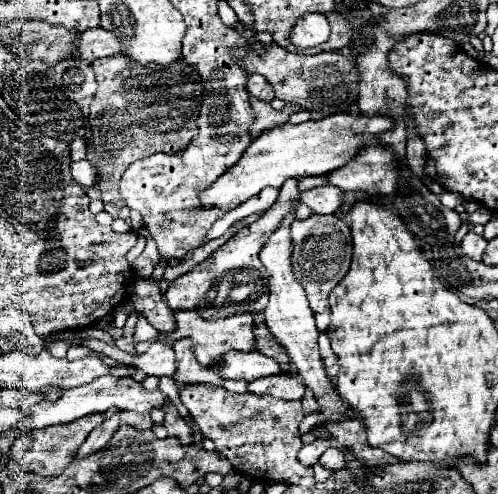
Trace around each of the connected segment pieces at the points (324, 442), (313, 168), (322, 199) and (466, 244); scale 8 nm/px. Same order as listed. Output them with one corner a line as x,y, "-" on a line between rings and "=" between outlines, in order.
318,437
316,441
312,441
312,443
308,443
308,445
304,445
304,447
300,449
298,459
300,459
304,465
312,467
312,465
318,463
320,455
322,455
328,447
332,447
332,443
334,443
332,437
=
334,113
320,121
306,121
300,125
284,123
272,129
266,129
260,137
250,143
250,149
240,157
240,161
230,167
210,189
202,193
202,205
234,209
246,199
258,195
264,187
280,189
290,177
308,177
308,175
328,175
334,169
346,165
362,147
378,141
380,133
394,129
394,119
386,113
376,113
372,117
364,113
=
332,185
306,189
300,201
306,203
314,213
336,213
342,205
342,189
=
468,231
466,237
462,239
460,247
462,247
462,251
468,259
474,259
474,261
482,259
482,235
476,235
474,231

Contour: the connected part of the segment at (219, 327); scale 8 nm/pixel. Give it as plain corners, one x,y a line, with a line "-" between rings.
186,309
186,311
174,311
174,317
176,317
176,331
172,335
164,335
168,345
174,345
174,341
178,341
182,337
190,337
192,345
194,345
194,355
202,367
222,363
224,355
230,349
256,351
256,337
254,337
256,325
254,325
252,313
242,313
242,315
234,315
234,317
226,317
226,319
204,319
194,309
190,309
190,311

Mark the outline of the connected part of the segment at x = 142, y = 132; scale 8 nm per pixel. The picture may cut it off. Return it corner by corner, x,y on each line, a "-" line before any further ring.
114,55
108,59
96,59
92,68
98,81
98,91
94,95
88,123
86,123
86,147
88,147
88,161
98,167
100,181
118,181
136,159
148,157
152,153
176,153
182,145
188,145
196,129
198,119
198,105
202,99
202,85
198,81
198,73
190,69
182,59
174,65
166,65
166,69
158,69
158,65
134,65
124,55

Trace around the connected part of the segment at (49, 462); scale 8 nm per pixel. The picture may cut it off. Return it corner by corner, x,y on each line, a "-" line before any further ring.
91,413
85,417
77,419
75,423
68,423
68,425
56,425
56,427
46,427
46,429
30,429
24,435
16,437
10,449
10,457
22,465
22,469
26,471
34,471
42,477
54,477
60,475
72,453
78,451
78,447
84,443
86,435
91,430
100,426
104,421
104,413

